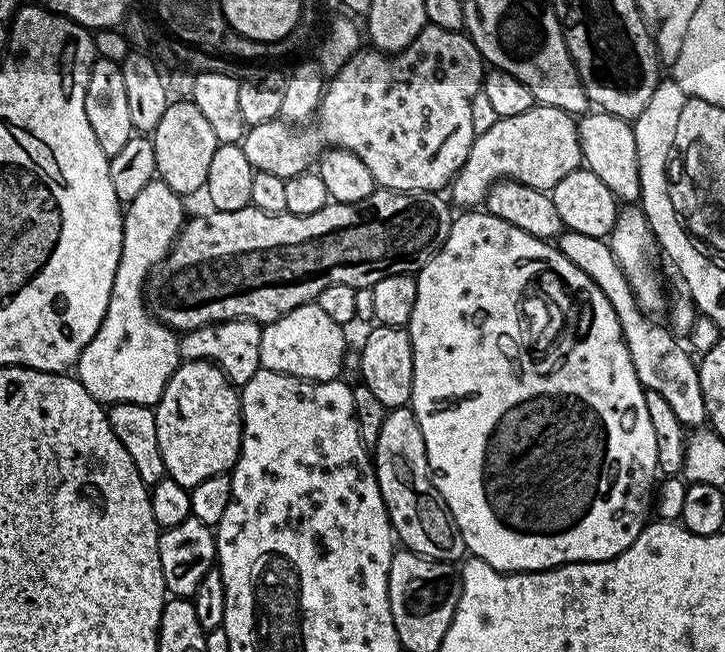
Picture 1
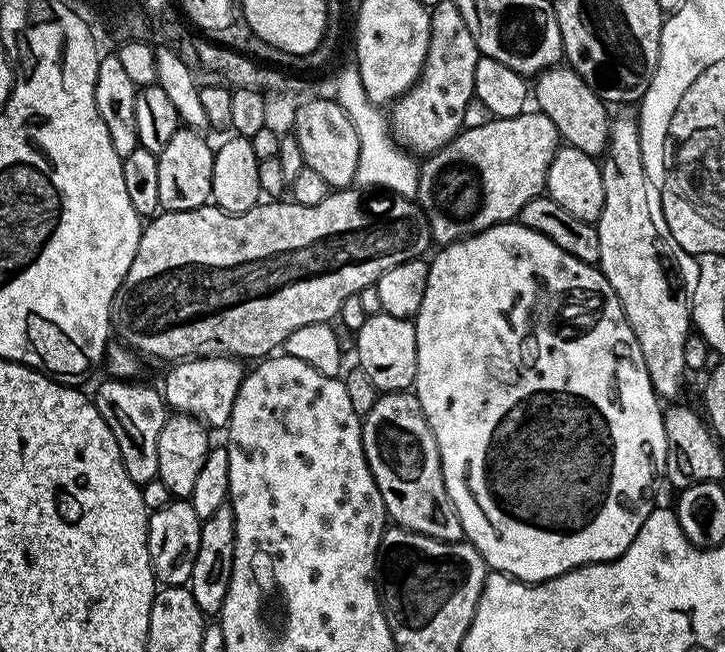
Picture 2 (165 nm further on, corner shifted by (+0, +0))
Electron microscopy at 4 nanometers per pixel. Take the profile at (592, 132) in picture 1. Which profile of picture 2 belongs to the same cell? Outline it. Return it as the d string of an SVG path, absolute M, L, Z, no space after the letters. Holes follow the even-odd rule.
M557 66L541 72L534 80L534 104L558 130L561 141L569 148L582 150L582 154L603 157L604 149L608 147L610 134L609 105L600 99L598 94L572 68Z

